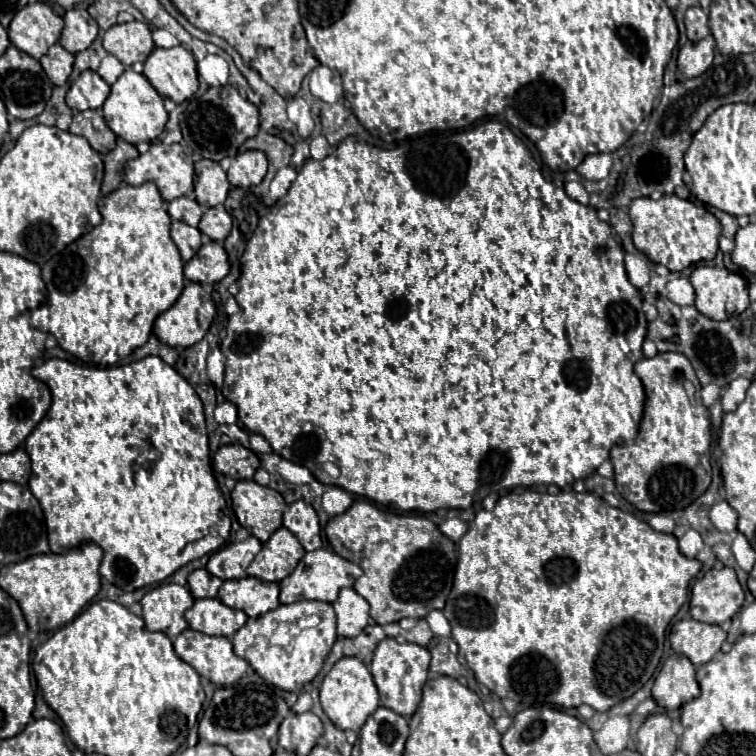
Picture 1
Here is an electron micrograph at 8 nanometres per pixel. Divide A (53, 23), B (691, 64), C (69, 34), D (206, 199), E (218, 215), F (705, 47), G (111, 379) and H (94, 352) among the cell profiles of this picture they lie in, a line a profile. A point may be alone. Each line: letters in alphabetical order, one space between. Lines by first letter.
A
B F
C
D
E
G
H

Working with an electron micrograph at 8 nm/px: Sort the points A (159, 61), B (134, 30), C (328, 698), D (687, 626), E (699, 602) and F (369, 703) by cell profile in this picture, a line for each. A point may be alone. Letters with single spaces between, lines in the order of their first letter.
A
B
C F
D
E

